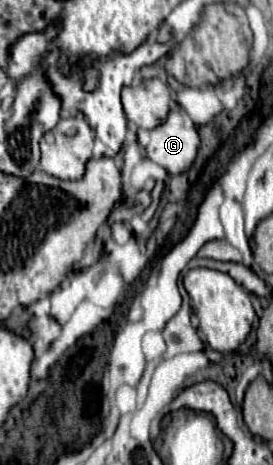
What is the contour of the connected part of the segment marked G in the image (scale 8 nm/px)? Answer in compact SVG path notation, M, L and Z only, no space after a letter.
M173 107L167 121L159 127L155 127L151 131L151 141L147 145L147 157L159 165L163 165L171 175L181 175L187 173L197 157L199 151L199 133L195 129L195 125L183 115L183 111L179 107Z

